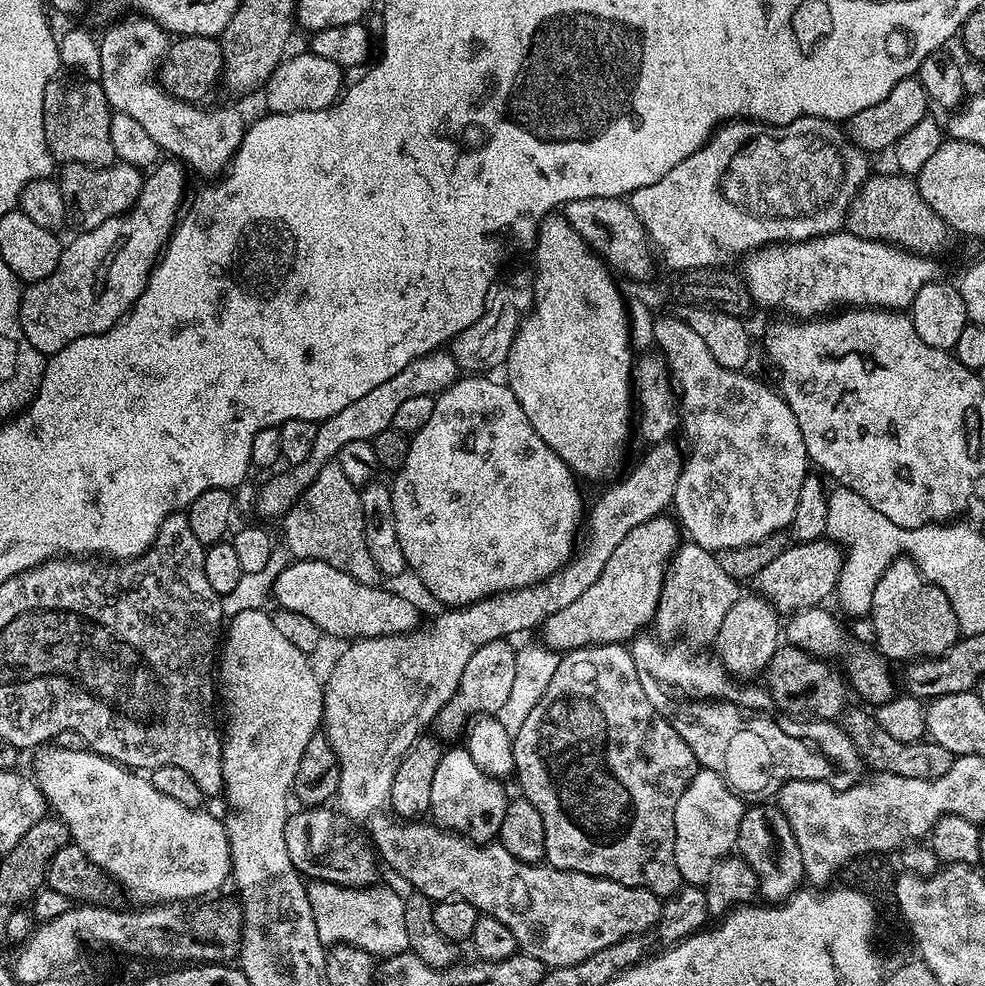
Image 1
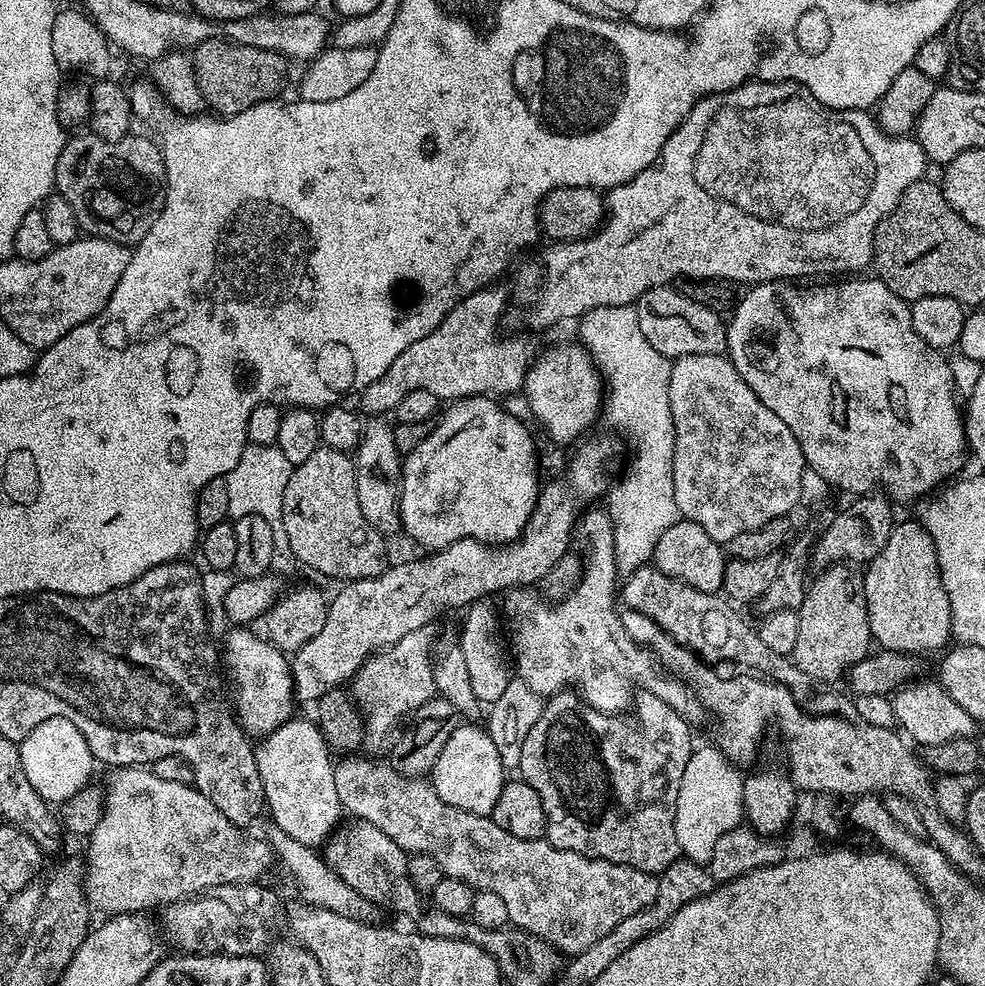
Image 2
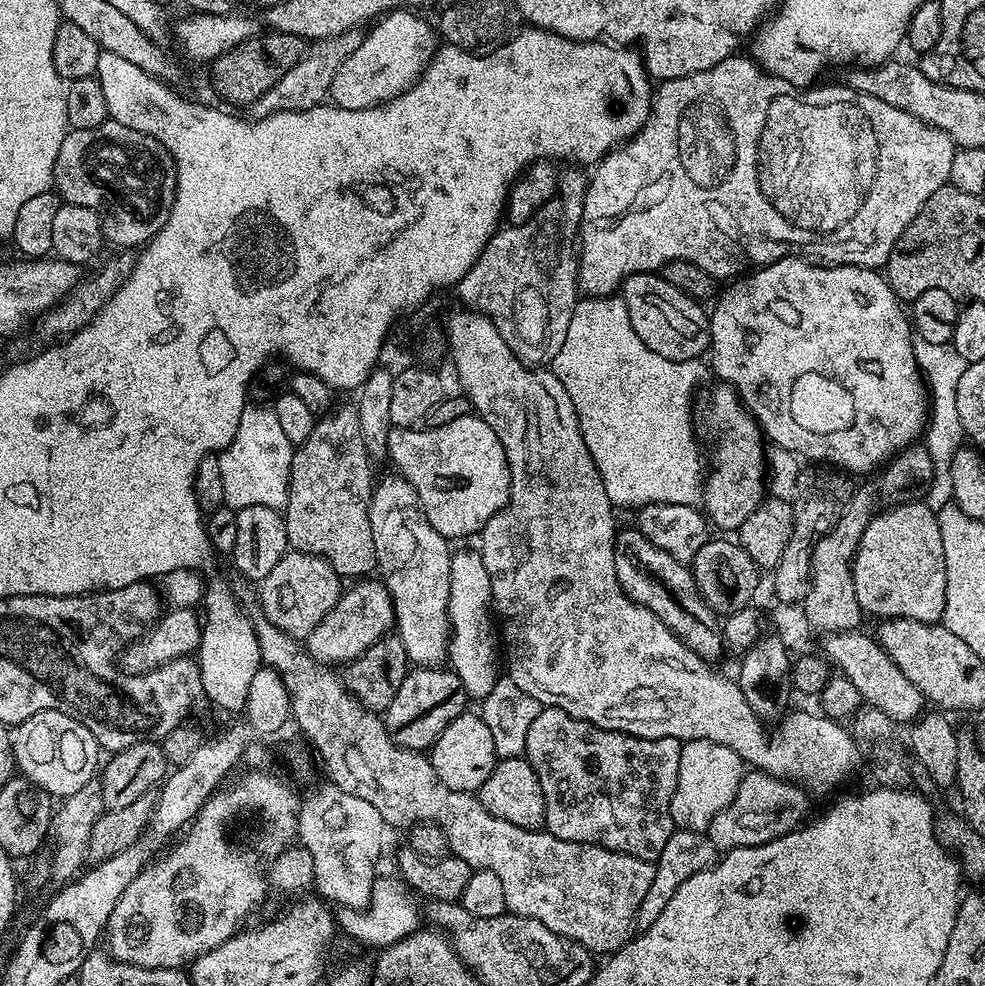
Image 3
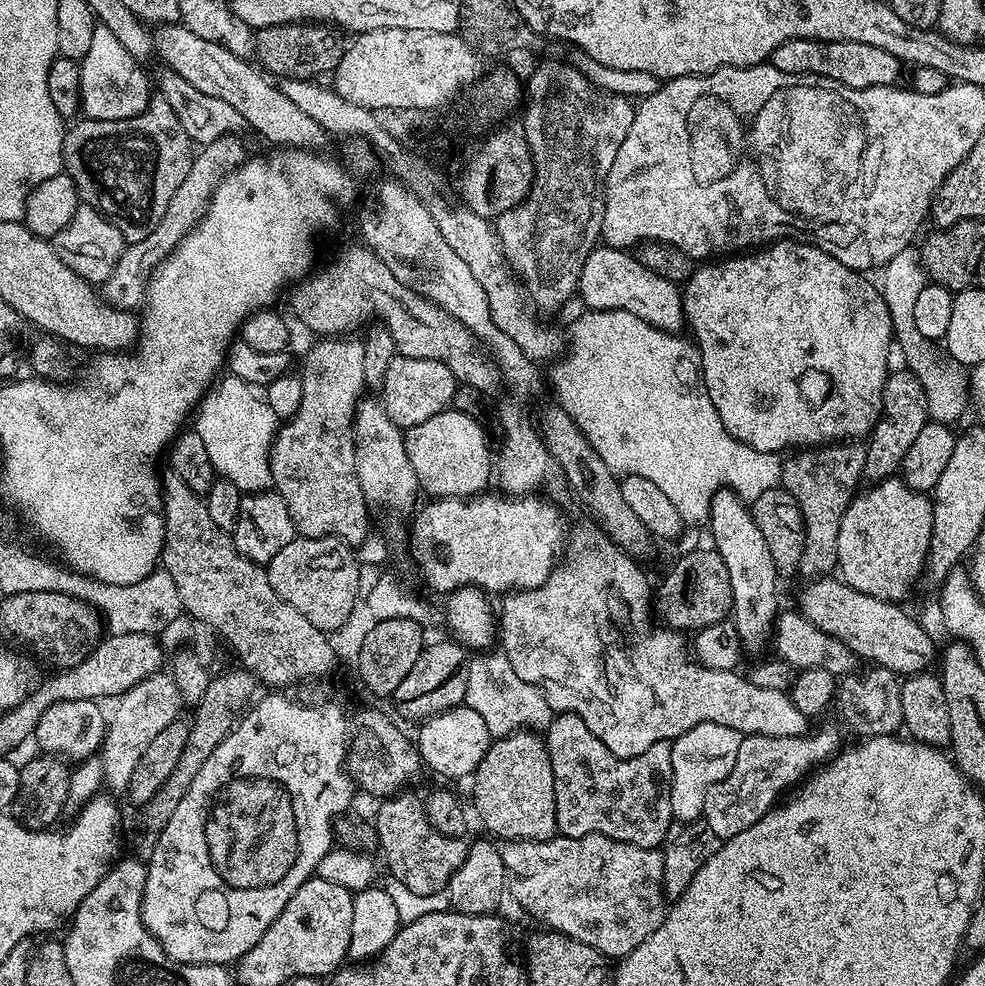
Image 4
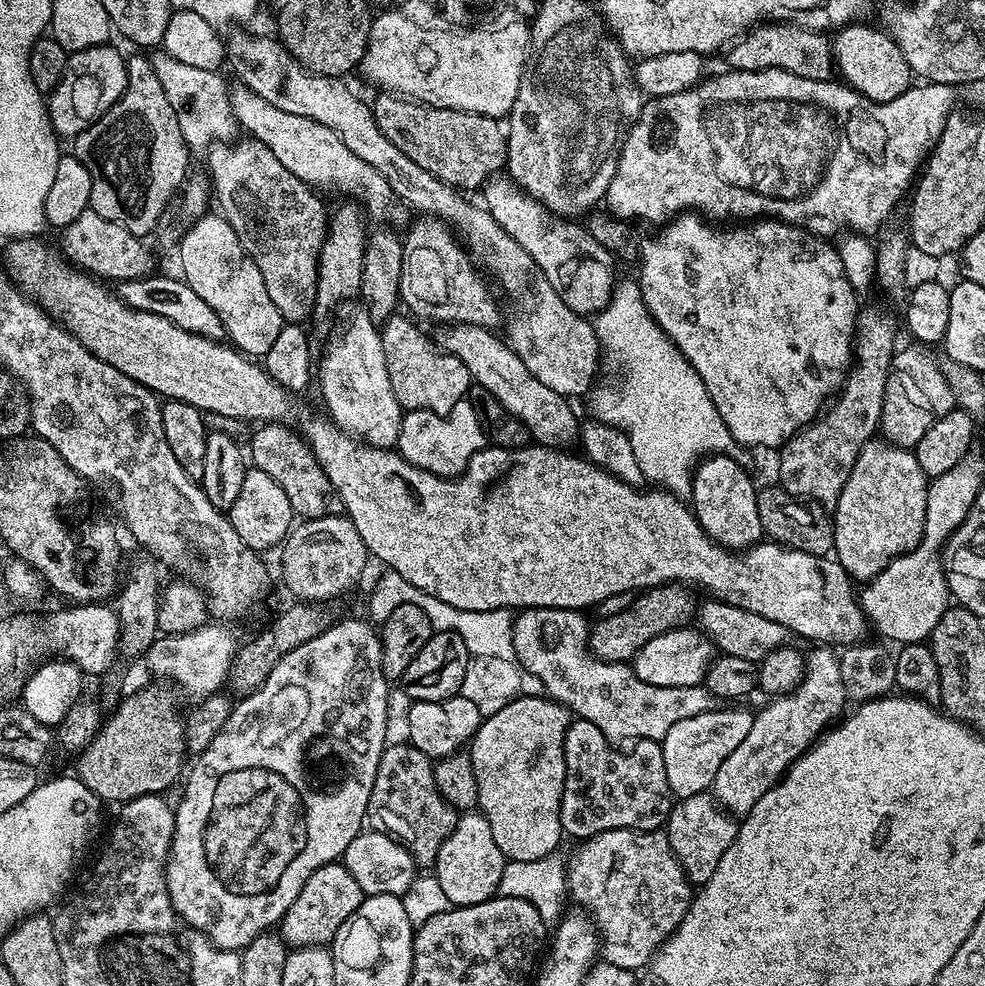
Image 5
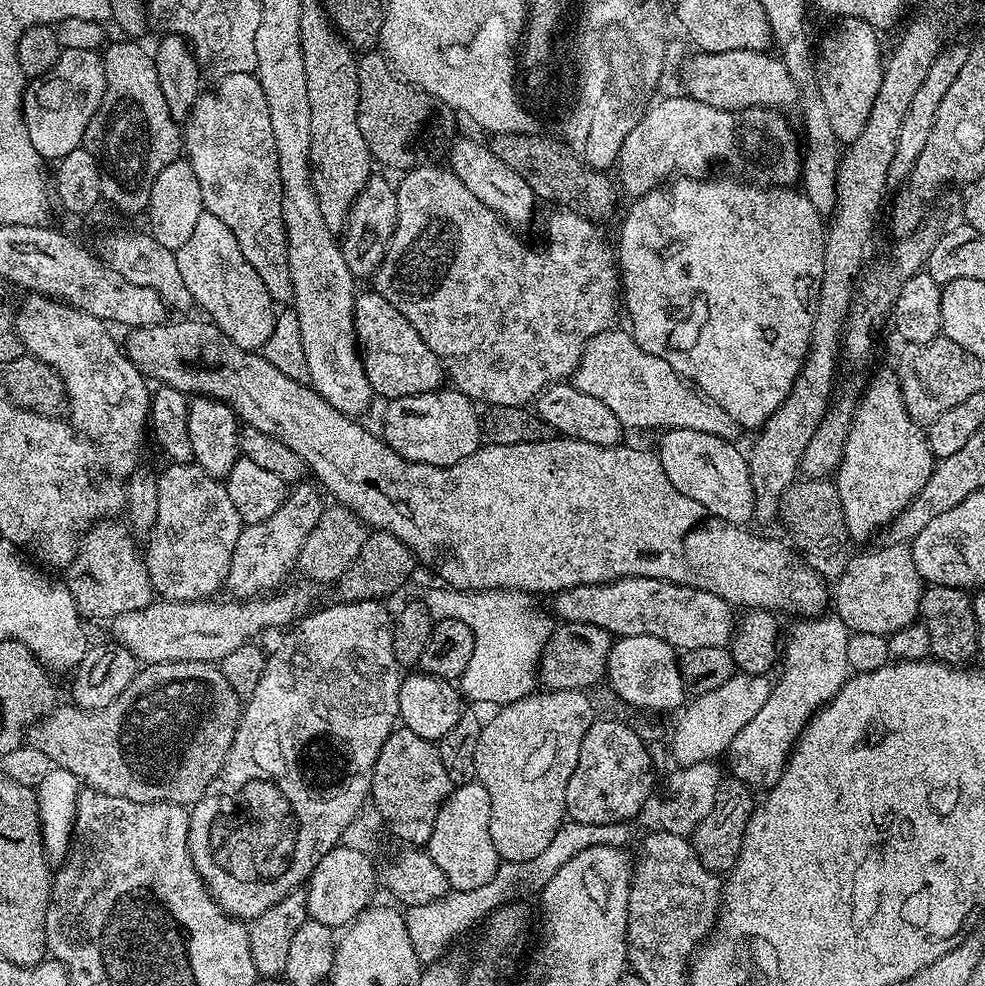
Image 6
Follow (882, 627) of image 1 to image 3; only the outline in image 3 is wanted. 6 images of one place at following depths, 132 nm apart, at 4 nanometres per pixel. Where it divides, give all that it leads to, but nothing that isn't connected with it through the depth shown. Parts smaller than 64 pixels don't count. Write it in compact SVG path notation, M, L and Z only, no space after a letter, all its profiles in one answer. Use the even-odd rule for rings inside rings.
M913 502L910 504L898 504L889 507L888 512L883 510L877 511L872 517L872 521L866 526L866 530L862 534L862 542L858 544L855 558L852 559L852 573L854 574L854 590L858 590L858 602L863 611L870 617L887 618L889 620L897 620L898 618L906 618L907 620L917 620L923 624L935 624L943 621L944 607L946 606L946 554L942 550L942 530L938 526L938 515L929 510L927 503Z

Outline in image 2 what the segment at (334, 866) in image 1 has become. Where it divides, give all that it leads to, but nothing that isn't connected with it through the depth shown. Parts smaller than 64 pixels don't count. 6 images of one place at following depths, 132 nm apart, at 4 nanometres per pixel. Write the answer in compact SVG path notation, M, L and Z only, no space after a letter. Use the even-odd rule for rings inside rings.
M365 820L341 823L332 839L323 845L322 857L331 868L331 872L353 888L362 899L373 906L381 904L392 912L401 912L404 916L416 916L420 912L421 893L410 882L408 873L409 853L404 852L394 842L394 838L386 838L378 826Z

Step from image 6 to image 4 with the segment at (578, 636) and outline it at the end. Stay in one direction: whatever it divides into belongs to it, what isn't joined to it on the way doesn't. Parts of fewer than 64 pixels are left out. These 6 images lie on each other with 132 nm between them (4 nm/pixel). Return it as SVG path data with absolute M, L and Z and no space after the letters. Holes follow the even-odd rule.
M705 546L705 548L700 548L697 552L688 552L685 554L684 557L681 558L680 561L677 562L676 565L673 566L672 569L669 570L668 573L664 576L664 581L661 582L660 588L658 584L658 591L655 593L654 596L654 612L657 617L660 616L665 625L667 627L681 633L681 634L695 634L700 632L706 626L714 626L714 622L718 622L719 620L725 619L732 611L732 591L730 590L730 574L726 574L726 562L722 562L722 558L715 550L711 547Z

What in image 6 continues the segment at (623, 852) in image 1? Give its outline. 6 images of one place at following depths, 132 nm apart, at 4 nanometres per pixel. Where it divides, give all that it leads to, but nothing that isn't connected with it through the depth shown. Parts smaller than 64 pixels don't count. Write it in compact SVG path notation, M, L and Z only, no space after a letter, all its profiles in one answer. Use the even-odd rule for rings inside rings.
M597 718L590 730L586 730L586 738L582 738L582 746L578 750L578 766L574 766L574 774L570 774L570 783L566 785L566 816L573 824L586 826L602 826L617 824L623 820L631 821L632 816L640 812L640 807L652 796L652 787L656 784L656 772L652 769L652 756L648 753L649 745L639 731L618 720Z

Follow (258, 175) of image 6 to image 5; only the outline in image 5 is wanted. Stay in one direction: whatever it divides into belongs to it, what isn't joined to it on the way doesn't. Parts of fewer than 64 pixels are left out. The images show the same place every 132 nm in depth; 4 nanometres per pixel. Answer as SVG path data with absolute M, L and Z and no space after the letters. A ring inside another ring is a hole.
M163 50L157 51L155 55L151 57L154 74L158 74L158 82L162 82L162 90L166 90L166 98L170 106L174 106L174 114L178 118L182 138L188 143L189 149L196 153L203 148L211 149L217 142L235 141L238 136L238 125L232 109L230 84L220 77L221 73L188 66L176 61Z

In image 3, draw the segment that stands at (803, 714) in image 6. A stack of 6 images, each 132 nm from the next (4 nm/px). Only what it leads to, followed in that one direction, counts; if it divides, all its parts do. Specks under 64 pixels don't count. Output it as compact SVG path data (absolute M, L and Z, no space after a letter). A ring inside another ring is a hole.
M759 770L745 771L738 794L734 794L734 802L714 814L706 835L721 853L746 846L762 846L797 831L809 819L808 800L809 793L791 780L780 780Z

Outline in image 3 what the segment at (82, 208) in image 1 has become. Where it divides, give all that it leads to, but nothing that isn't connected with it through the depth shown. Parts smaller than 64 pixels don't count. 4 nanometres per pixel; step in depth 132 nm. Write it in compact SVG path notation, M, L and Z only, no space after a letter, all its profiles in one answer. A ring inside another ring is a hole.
M105 122L97 128L71 129L58 150L52 171L55 191L65 204L86 206L98 214L102 222L104 239L120 250L136 250L148 243L166 226L176 197L176 162L157 140L130 130L130 126Z

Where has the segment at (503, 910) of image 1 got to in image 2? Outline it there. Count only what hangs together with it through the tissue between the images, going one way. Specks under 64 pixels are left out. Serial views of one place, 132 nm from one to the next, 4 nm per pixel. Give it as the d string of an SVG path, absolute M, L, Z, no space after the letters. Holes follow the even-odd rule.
M348 754L335 761L334 790L338 790L341 809L347 815L348 812L352 815L349 817L378 826L386 838L394 838L394 842L398 842L400 849L406 853L421 852L434 858L447 879L461 880L477 892L498 894L498 898L502 898L506 905L511 927L538 937L569 957L594 946L594 942L610 934L610 930L614 930L622 918L638 914L638 910L650 906L654 898L658 898L658 879L653 873L605 860L593 860L574 850L558 850L544 838L514 838L514 834L506 834L502 826L493 822L491 816L470 814L442 802L427 779L401 776L387 763L367 760L364 754Z

